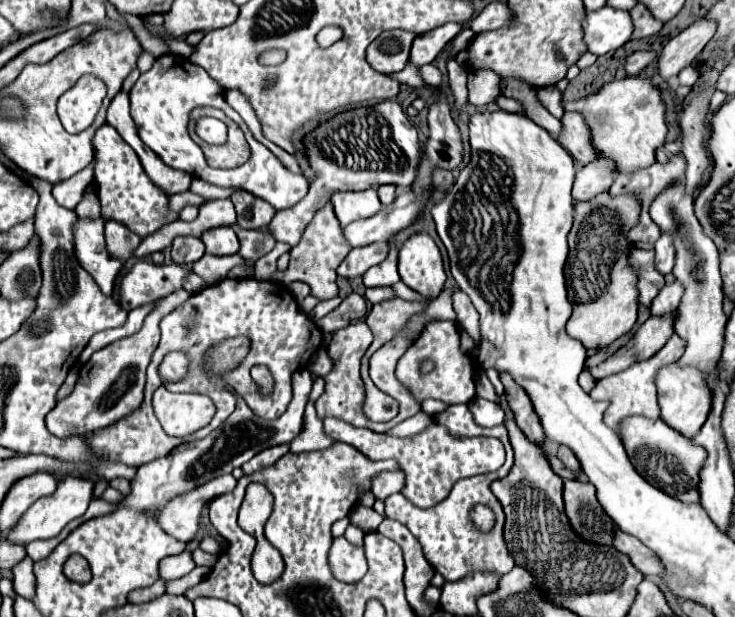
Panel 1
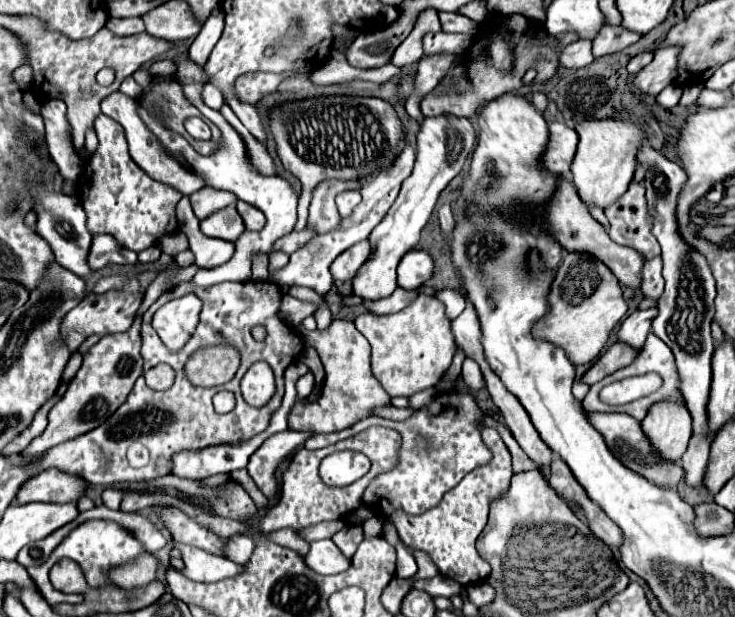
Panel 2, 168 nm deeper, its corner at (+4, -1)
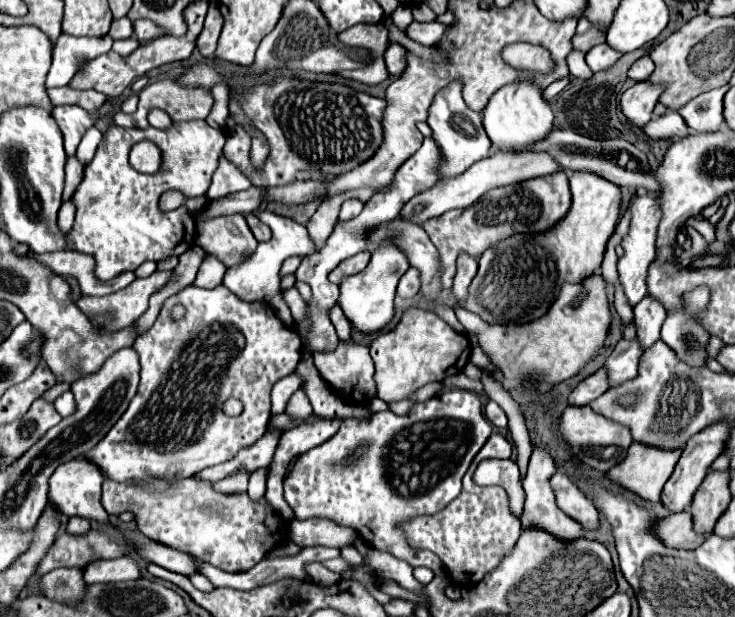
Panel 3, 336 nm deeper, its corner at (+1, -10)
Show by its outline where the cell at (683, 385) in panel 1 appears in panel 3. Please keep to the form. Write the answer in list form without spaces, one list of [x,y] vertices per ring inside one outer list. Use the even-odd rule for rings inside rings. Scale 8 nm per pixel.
[[[634,442],[628,450],[628,458],[624,458],[616,470],[608,472],[608,476],[646,500],[660,500],[662,488],[672,476],[680,456],[682,448],[666,450]]]

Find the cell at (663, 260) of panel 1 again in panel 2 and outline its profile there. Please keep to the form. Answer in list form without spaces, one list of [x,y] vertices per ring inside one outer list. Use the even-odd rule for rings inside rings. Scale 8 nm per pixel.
[[[655,257],[653,261],[647,261],[643,267],[643,283],[641,291],[645,297],[659,301],[663,293],[663,275],[661,275],[661,257]]]

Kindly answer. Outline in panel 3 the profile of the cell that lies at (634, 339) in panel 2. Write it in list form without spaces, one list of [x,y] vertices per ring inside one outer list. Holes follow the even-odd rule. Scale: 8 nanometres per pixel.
[[[636,338],[632,340],[620,340],[614,348],[614,352],[608,356],[604,368],[608,370],[608,378],[610,378],[610,386],[616,386],[624,380],[636,378],[636,368],[640,362],[644,348],[640,346],[640,342],[636,342]]]

